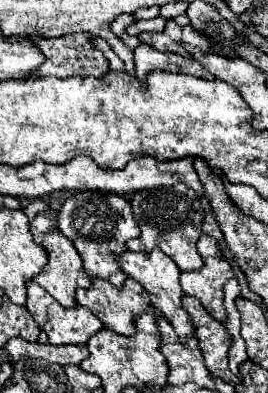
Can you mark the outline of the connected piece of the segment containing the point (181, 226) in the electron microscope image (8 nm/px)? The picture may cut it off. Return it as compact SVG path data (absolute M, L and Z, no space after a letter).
M177 183L173 187L137 191L131 195L131 207L141 229L141 237L129 239L127 249L143 253L161 249L179 265L181 271L197 271L203 267L203 259L197 251L197 239L203 235L201 227L205 219L205 209L199 195L191 187L187 187L185 183Z

